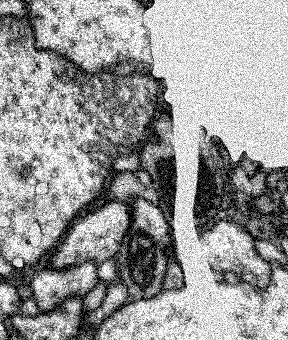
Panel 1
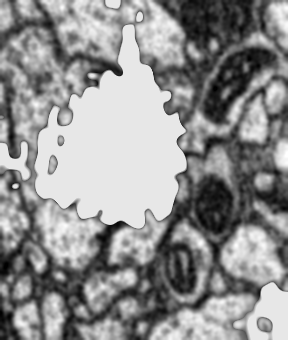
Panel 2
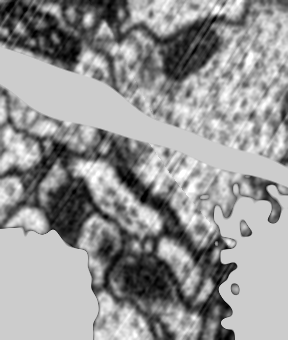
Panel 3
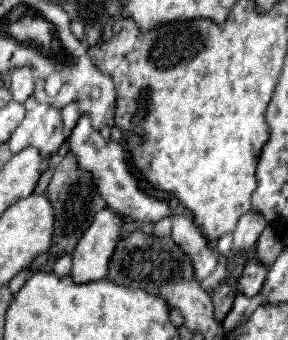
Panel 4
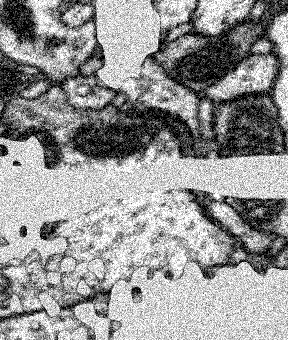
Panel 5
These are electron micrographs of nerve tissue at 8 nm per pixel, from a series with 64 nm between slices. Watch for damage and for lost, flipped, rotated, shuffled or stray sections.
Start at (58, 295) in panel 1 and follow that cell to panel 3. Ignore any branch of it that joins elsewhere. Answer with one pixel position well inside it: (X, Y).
(173, 254)

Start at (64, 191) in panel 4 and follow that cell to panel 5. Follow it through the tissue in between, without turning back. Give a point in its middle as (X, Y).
(196, 61)

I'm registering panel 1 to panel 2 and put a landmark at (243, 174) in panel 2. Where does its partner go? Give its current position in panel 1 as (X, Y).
(228, 171)

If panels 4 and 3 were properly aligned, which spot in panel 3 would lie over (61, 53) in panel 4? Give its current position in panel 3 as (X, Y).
(55, 44)

